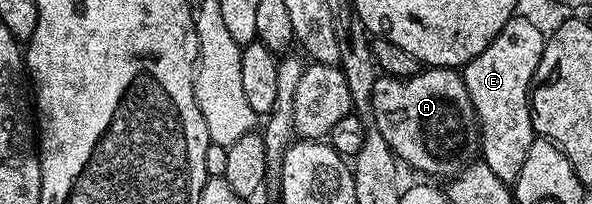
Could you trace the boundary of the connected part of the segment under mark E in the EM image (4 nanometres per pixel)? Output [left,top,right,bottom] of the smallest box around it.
[462,16,546,184]

